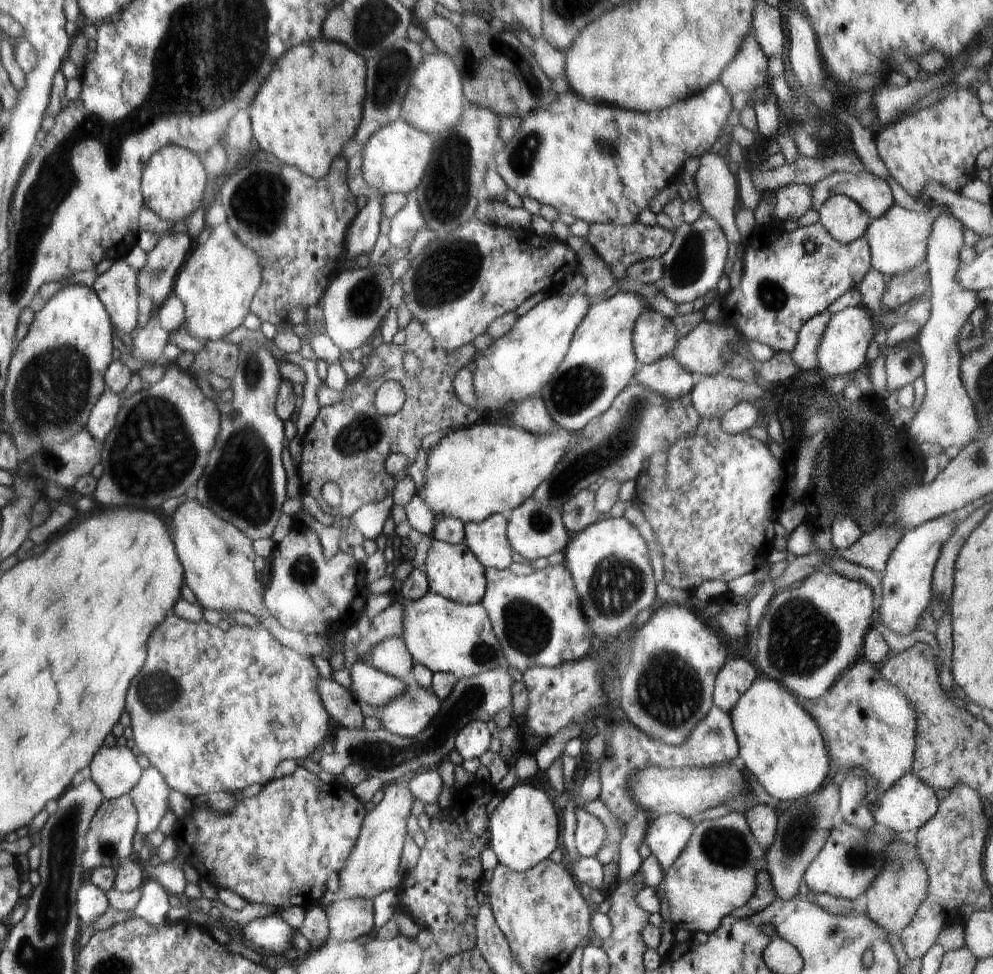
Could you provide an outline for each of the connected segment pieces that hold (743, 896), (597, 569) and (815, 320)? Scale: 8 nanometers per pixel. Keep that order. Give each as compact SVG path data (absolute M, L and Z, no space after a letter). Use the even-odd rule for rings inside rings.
M719 813L718 815L713 815L706 819L700 819L696 822L692 835L689 837L688 843L678 859L664 872L662 883L660 884L659 897L663 896L666 898L666 902L668 902L668 912L670 912L670 918L674 923L674 928L687 929L692 934L696 932L703 932L707 935L710 935L716 928L720 927L720 922L728 915L731 914L736 908L741 908L745 906L750 898L754 895L756 891L756 876L757 872L760 869L766 868L766 851L762 847L760 847L752 832L750 831L748 822L744 819L742 813Z
M603 516L585 530L570 538L564 548L564 564L570 574L579 601L581 614L593 631L595 640L610 639L626 630L642 610L651 610L657 605L656 583L650 565L651 558L646 542L637 529L624 517Z
M826 310L816 317L810 318L801 328L797 335L797 342L792 350L791 360L801 370L817 368L816 352L822 334L826 329L831 314Z

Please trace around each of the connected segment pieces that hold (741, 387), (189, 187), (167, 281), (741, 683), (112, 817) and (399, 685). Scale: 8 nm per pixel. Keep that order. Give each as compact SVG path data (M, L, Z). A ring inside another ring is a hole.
M726 373L702 375L689 394L692 405L700 417L714 417L719 420L741 401L754 402L764 394L764 385L740 381Z
M167 145L155 154L142 173L142 192L146 207L163 220L183 225L194 210L203 206L207 173L200 158L189 149Z
M182 228L158 239L152 252L147 253L148 261L138 272L138 290L150 296L153 306L159 308L172 294L175 279L190 252L193 240Z
M740 658L728 660L716 676L713 705L729 714L756 680L752 664Z
M127 795L115 800L103 800L86 837L86 850L83 853L84 871L92 872L100 866L118 868L125 860L128 860L128 856L133 853L132 838L134 838L134 832L137 832L137 813L134 803Z
M358 660L352 666L350 692L359 703L368 703L376 711L388 707L405 692L405 680L383 674Z

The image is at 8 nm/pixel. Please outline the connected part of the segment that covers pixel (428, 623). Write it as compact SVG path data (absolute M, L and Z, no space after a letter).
M430 592L416 601L402 602L405 634L400 638L414 663L426 666L433 674L454 674L457 680L494 670L503 663L503 654L481 602L462 605Z

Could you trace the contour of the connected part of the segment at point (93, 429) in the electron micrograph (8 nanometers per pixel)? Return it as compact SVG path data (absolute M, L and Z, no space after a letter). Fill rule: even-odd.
M111 389L104 390L94 407L91 409L86 430L90 432L97 442L104 442L108 432L114 428L114 420L121 408L122 396Z

